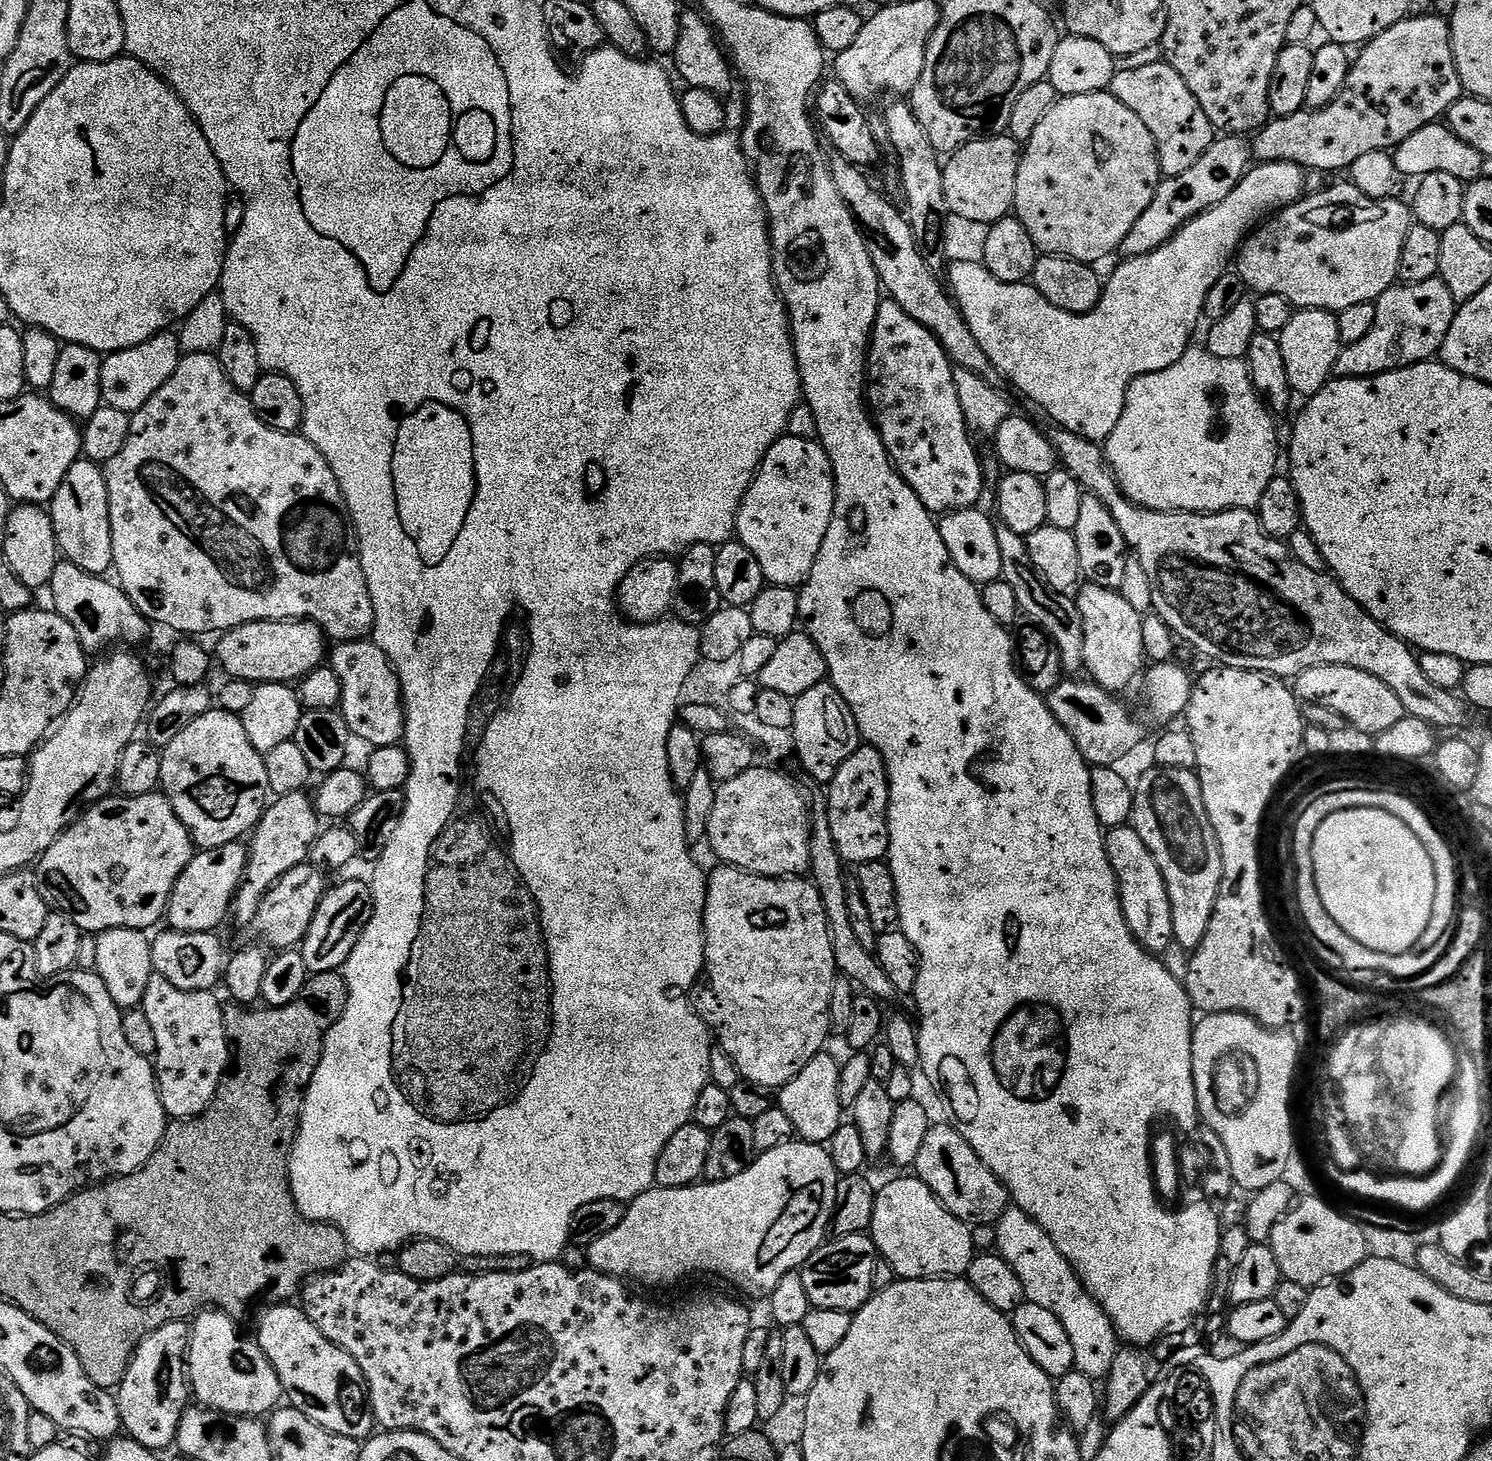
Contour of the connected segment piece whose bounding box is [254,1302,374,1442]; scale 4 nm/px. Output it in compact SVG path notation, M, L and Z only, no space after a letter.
M276 1302L268 1307L272 1308L261 1314L254 1339L266 1354L270 1366L274 1366L287 1403L302 1410L306 1418L318 1422L318 1426L328 1432L349 1436L357 1442L371 1437L374 1417L368 1402L368 1383L358 1362L354 1362L346 1350L327 1340L318 1326L310 1322L303 1307L292 1302Z

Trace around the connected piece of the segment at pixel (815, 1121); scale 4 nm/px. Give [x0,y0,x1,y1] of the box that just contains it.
[778,1054,842,1145]

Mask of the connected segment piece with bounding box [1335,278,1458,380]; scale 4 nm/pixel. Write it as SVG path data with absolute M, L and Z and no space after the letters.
M1439 278L1430 282L1418 282L1417 284L1397 283L1395 286L1387 288L1375 301L1376 313L1374 314L1374 326L1370 326L1370 334L1362 338L1362 342L1341 347L1336 363L1335 375L1340 378L1353 376L1362 378L1367 376L1377 376L1393 372L1399 368L1409 368L1415 364L1422 364L1431 361L1437 355L1450 330L1450 322L1454 322L1458 302L1446 290L1446 286Z

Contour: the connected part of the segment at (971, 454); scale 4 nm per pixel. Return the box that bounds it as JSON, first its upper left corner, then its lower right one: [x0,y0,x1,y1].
[866,298,984,514]

